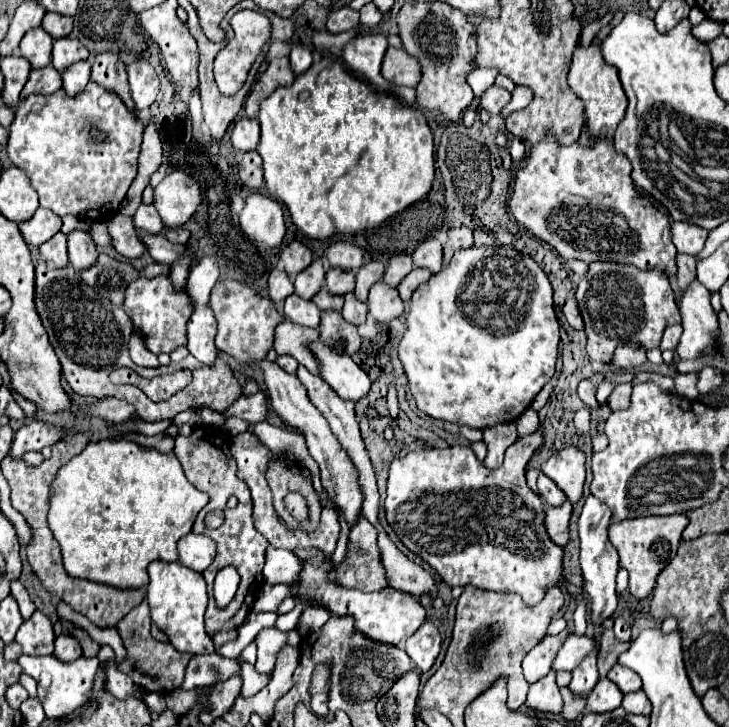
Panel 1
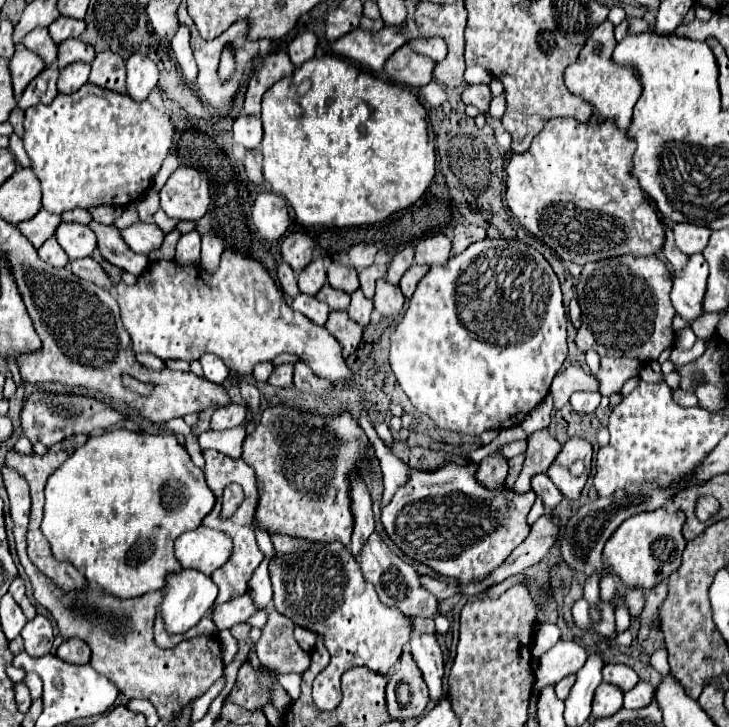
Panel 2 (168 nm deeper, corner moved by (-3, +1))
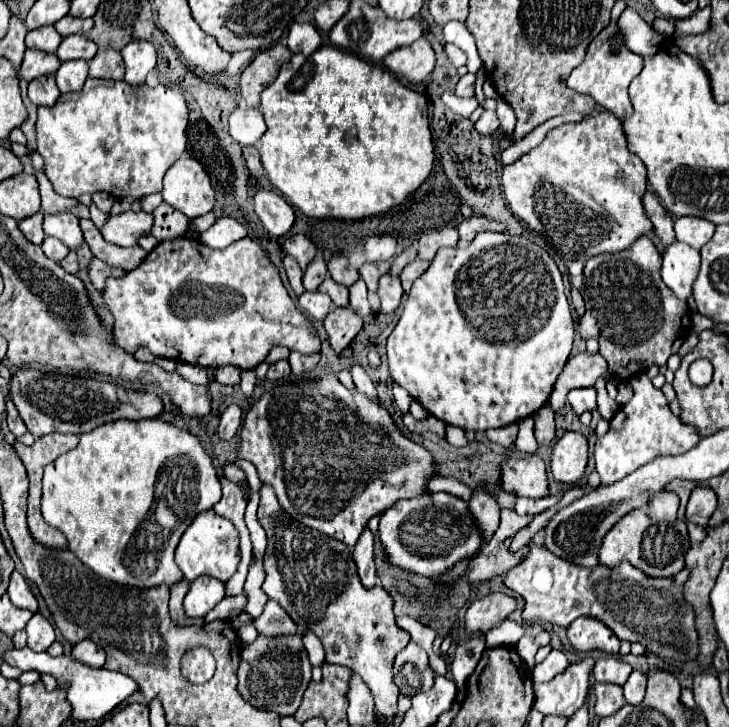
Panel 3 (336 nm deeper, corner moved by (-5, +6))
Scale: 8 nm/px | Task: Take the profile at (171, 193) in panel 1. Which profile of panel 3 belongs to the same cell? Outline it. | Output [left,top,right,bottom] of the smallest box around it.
[163,158,215,218]

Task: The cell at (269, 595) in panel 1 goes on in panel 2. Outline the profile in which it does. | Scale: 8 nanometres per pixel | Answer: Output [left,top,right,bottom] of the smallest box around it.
[211,593,257,631]

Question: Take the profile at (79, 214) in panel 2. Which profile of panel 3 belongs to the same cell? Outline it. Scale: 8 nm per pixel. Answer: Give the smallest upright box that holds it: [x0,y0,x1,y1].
[35,170,79,214]

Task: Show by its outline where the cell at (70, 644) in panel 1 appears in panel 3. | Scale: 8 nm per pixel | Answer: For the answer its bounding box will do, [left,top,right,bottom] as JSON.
[71,640,105,668]

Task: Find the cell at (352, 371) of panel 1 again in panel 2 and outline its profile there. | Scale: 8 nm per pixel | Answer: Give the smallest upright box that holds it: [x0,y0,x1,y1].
[117,249,351,383]

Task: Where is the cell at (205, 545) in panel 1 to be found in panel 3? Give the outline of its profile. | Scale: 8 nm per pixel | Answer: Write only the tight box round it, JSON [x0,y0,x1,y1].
[175,510,239,582]

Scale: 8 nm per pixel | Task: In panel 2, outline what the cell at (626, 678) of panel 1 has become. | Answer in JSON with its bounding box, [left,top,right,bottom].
[601,663,639,691]

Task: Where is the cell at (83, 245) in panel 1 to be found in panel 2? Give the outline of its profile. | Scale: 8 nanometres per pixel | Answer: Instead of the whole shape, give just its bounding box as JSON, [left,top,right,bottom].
[53,221,97,261]

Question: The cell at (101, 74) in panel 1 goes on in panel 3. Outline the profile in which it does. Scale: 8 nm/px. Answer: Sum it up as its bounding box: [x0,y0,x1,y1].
[89,50,125,80]

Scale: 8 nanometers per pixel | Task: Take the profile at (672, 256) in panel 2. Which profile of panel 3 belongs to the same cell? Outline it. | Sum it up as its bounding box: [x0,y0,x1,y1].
[643,192,675,246]

